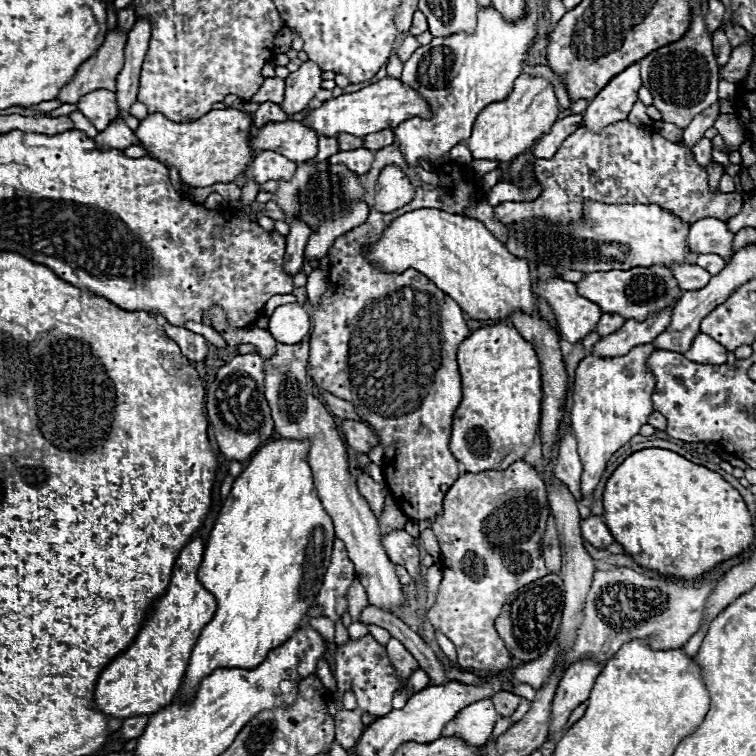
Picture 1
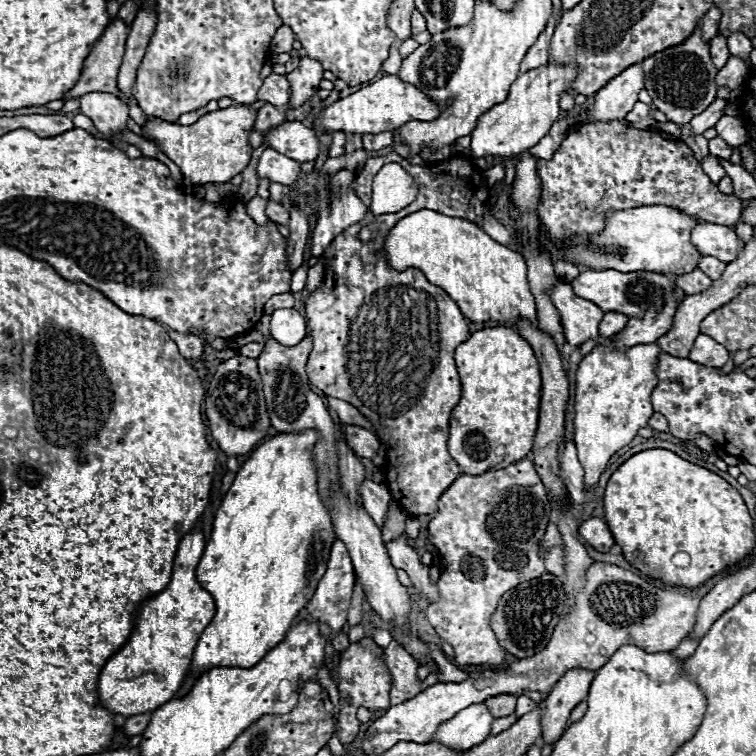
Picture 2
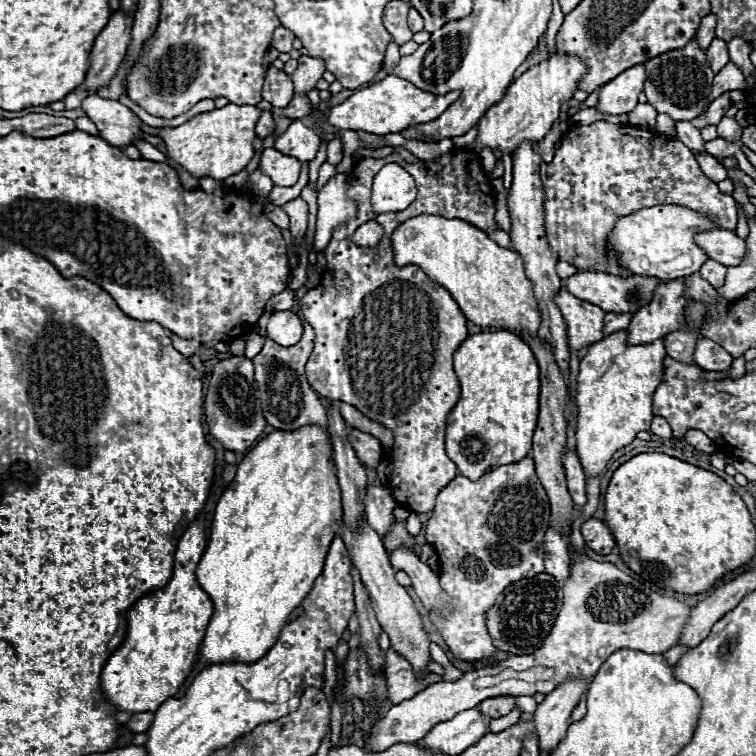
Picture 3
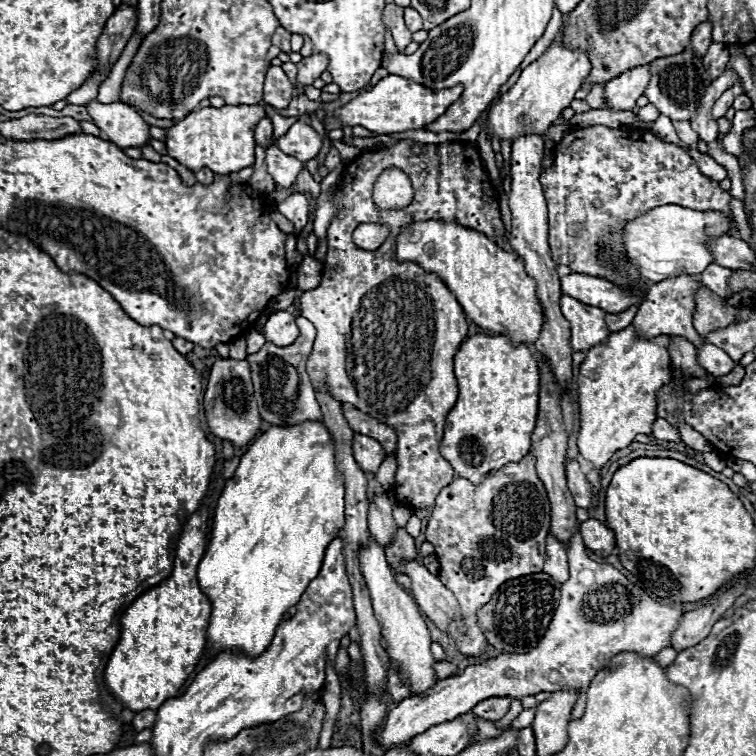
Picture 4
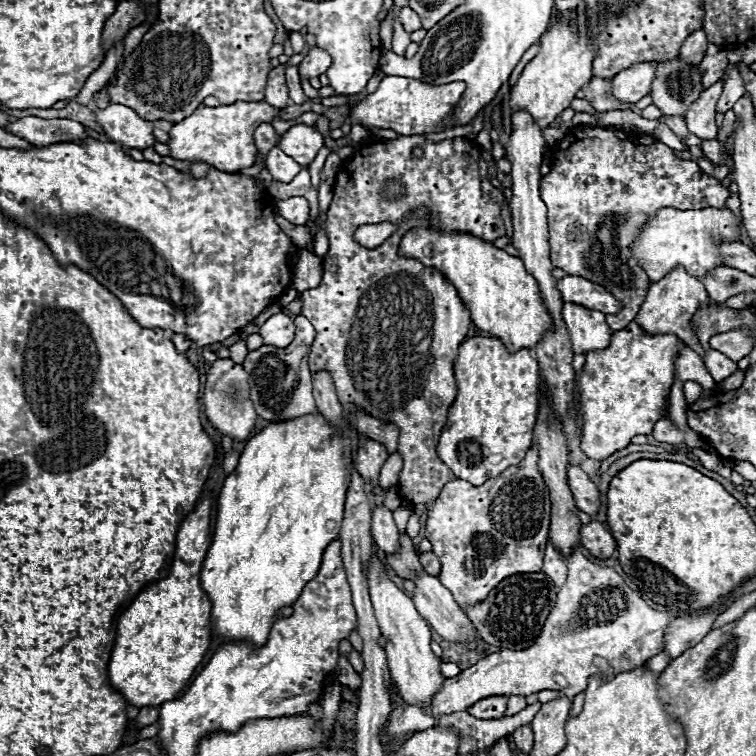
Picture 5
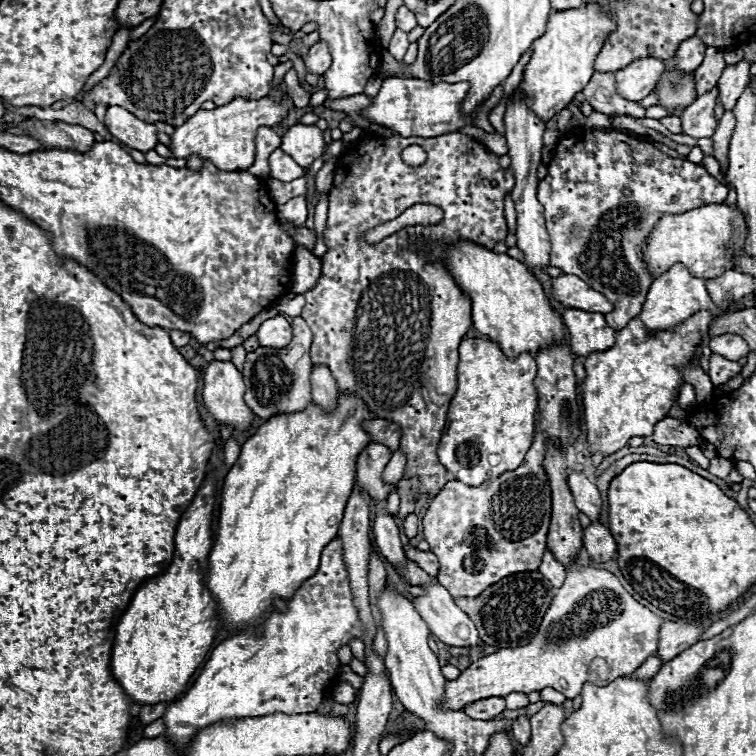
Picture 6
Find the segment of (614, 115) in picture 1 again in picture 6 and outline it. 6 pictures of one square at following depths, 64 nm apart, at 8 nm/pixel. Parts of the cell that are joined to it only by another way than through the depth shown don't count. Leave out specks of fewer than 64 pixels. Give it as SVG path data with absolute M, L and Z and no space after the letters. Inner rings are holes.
M646 56L630 62L626 68L616 72L616 84L620 96L628 100L642 100L650 92L654 92L660 74L666 70L666 62Z

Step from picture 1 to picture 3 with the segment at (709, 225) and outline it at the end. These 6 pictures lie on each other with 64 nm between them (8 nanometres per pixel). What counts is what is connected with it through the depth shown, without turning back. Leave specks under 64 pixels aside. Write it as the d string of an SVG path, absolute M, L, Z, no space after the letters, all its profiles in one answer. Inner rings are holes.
M712 230L696 234L696 244L708 252L708 256L724 266L736 266L746 258L746 242L732 230Z

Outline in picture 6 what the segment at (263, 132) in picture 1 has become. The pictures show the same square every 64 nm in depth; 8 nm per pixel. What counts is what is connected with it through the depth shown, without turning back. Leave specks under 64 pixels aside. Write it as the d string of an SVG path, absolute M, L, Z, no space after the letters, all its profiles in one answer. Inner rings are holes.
M294 124L284 136L282 136L282 146L288 156L292 156L300 166L308 168L316 158L324 154L326 142L322 136L322 130L318 126L304 126L304 124Z

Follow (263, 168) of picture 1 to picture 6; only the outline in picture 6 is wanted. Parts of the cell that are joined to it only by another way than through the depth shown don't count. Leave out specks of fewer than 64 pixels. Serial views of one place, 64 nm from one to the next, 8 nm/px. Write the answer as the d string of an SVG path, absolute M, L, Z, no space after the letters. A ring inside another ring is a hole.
M280 148L270 154L270 176L280 180L280 182L290 182L296 180L304 174L306 170L298 166L288 154L284 154Z

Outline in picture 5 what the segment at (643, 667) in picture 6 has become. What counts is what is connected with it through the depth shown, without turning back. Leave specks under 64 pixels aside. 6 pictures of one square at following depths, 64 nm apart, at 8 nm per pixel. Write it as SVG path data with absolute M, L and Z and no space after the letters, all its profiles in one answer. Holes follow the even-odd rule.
M660 652L660 654L652 656L652 658L646 662L646 668L648 668L650 672L654 672L654 674L660 674L668 664L670 664L670 658L664 656L664 652Z

